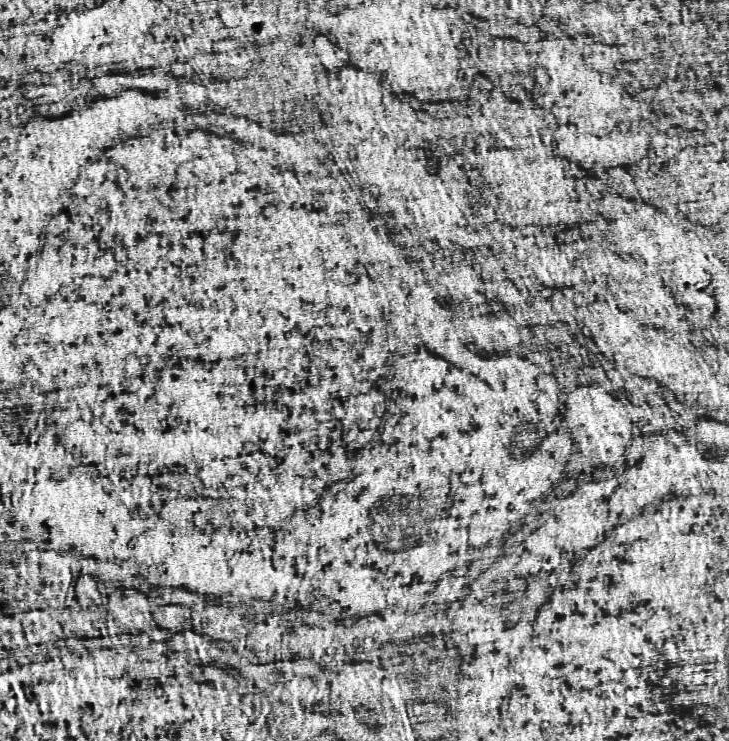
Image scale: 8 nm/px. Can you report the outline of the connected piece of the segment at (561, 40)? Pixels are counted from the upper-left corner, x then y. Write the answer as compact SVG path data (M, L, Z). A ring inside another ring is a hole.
M569 34L563 36L547 36L537 50L537 78L535 78L535 88L533 88L533 96L537 100L537 104L541 106L541 110L553 118L557 118L559 124L558 130L555 132L555 138L559 138L559 128L565 124L575 124L579 130L589 132L593 136L605 136L609 134L617 122L619 116L625 112L625 102L621 98L621 94L611 86L605 84L601 80L599 74L591 72L591 68L587 66L587 62L581 56L581 50L577 46L577 40Z

